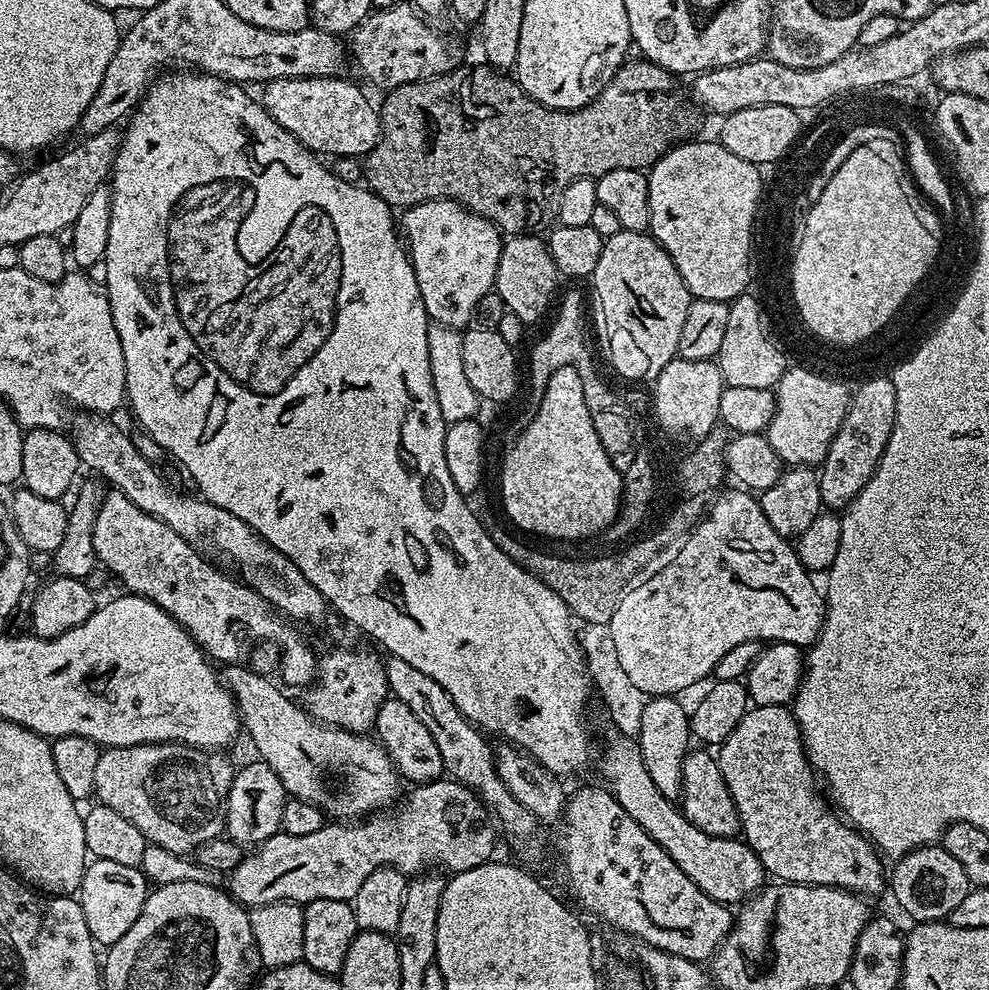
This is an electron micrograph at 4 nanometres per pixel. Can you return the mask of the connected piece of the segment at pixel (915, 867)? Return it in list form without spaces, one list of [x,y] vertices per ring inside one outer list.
[[[941,846],[916,848],[895,861],[896,869],[890,872],[890,892],[900,908],[916,922],[940,922],[966,898],[970,887],[962,863]]]

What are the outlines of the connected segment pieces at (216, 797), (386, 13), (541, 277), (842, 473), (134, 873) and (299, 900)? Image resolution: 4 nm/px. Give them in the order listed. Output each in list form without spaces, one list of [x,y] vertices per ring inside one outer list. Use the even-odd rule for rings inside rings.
[[[139,744],[121,748],[104,748],[94,774],[94,796],[99,803],[122,814],[144,836],[149,844],[162,846],[181,854],[195,853],[202,842],[217,839],[225,831],[224,805],[230,794],[234,767],[220,750],[191,748],[188,744]]]
[[[397,2],[393,8],[373,11],[350,33],[350,56],[354,68],[372,84],[391,90],[403,84],[444,76],[461,63],[460,52],[444,36],[431,28],[411,3]],[[460,60],[460,61],[459,61]]]
[[[539,235],[508,236],[504,240],[494,292],[500,295],[501,302],[505,304],[503,307],[513,312],[525,326],[538,323],[547,314],[552,295],[556,292],[556,280],[556,263],[548,253],[547,243]]]
[[[879,374],[865,379],[860,389],[851,393],[848,402],[848,413],[824,463],[819,465],[820,502],[828,510],[844,510],[852,500],[870,482],[882,454],[886,450],[886,442],[894,430],[896,417],[896,395],[894,382],[887,375]]]
[[[93,859],[84,869],[84,877],[80,883],[78,899],[82,906],[82,914],[86,918],[86,926],[93,940],[100,946],[111,946],[138,922],[138,914],[142,914],[142,906],[150,891],[150,881],[139,868],[122,866],[119,862],[106,862]]]
[[[441,778],[411,790],[404,801],[401,799],[387,810],[377,810],[355,822],[328,822],[315,834],[274,833],[259,844],[253,856],[245,855],[230,873],[227,891],[236,903],[245,906],[277,904],[283,900],[303,906],[318,898],[351,902],[362,882],[379,868],[420,874],[427,864],[441,864],[455,874],[474,870],[474,866],[493,859],[498,828],[488,807],[471,788],[457,780]]]

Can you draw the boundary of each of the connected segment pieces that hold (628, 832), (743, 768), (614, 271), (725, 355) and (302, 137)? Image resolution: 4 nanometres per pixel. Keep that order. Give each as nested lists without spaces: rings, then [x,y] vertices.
[[[607,787],[600,788],[580,788],[576,793],[567,797],[562,823],[560,828],[560,860],[564,863],[564,876],[568,879],[568,888],[572,891],[572,896],[588,912],[593,912],[600,920],[605,920],[618,932],[624,932],[627,936],[632,936],[643,944],[654,946],[663,952],[669,952],[675,956],[681,956],[687,960],[697,962],[711,961],[716,954],[716,949],[726,938],[726,934],[732,929],[734,912],[729,905],[720,904],[712,900],[618,806],[618,802],[612,797],[612,793]]]
[[[758,704],[749,707],[742,722],[738,722],[724,743],[719,745],[718,759],[722,778],[726,778],[726,786],[738,810],[742,839],[752,847],[769,877],[786,884],[844,888],[865,898],[878,895],[883,888],[885,891],[886,868],[884,872],[885,861],[881,853],[864,833],[856,831],[826,799],[818,783],[817,773],[808,761],[808,752],[804,748],[804,738],[795,715],[785,705]]]
[[[625,232],[607,237],[602,246],[602,258],[594,266],[590,277],[596,300],[600,303],[600,316],[604,319],[604,344],[608,347],[608,360],[612,368],[624,380],[655,381],[664,367],[677,359],[678,338],[682,338],[682,325],[686,322],[686,310],[690,310],[694,297],[688,293],[678,266],[666,254],[664,247],[648,232]]]
[[[745,294],[728,304],[730,315],[726,321],[726,335],[722,338],[722,350],[718,357],[720,373],[725,385],[730,388],[746,388],[749,392],[763,388],[775,389],[785,374],[786,353],[775,346],[775,339],[765,333],[762,320],[762,305]]]
[[[299,76],[298,78],[278,78],[263,85],[262,103],[266,111],[285,128],[298,142],[302,142],[311,152],[328,158],[337,156],[367,157],[380,140],[380,113],[377,105],[368,101],[368,96],[348,78],[338,76]]]

